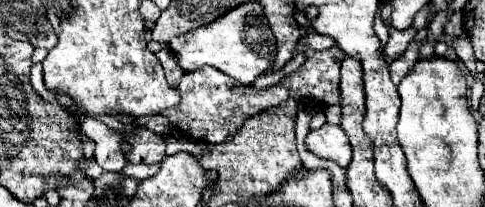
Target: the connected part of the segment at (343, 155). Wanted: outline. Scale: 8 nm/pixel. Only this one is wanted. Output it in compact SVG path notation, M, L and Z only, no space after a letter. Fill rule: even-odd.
M324 124L318 130L312 130L306 136L306 150L318 158L336 162L342 168L348 168L352 160L352 150L344 130L338 124Z

